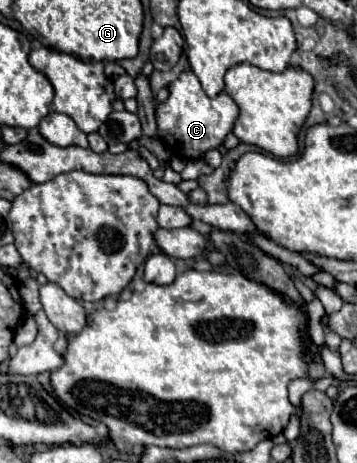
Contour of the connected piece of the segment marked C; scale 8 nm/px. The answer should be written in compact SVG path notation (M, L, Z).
M182 71L178 79L170 83L170 97L164 103L156 105L158 137L174 155L186 161L202 159L208 149L220 147L224 137L232 131L236 119L238 105L232 101L232 97L226 93L208 97L192 71Z

